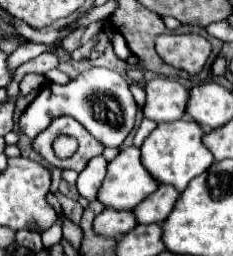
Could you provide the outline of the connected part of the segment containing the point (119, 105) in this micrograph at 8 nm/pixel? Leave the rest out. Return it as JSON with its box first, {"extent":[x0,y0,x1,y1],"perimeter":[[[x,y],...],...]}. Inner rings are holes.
{"extent":[18,66,136,148],"perimeter":[[[92,66],[78,74],[68,84],[46,82],[38,96],[28,104],[28,108],[20,114],[18,126],[20,132],[28,138],[34,138],[54,116],[72,116],[76,118],[100,144],[106,148],[118,148],[124,138],[130,134],[136,118],[136,102],[128,90],[128,82],[114,70]]]}

